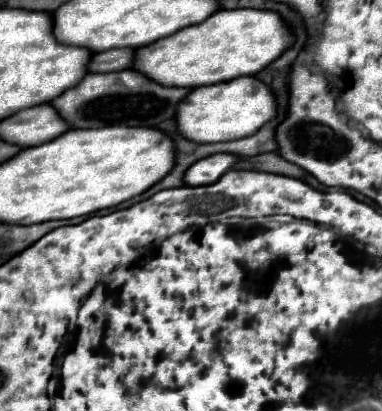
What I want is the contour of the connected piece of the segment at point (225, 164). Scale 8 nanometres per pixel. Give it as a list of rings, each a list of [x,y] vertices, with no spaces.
[[[216,154],[216,156],[202,158],[202,160],[194,162],[194,164],[184,172],[184,184],[186,184],[186,186],[212,184],[212,182],[216,182],[224,172],[228,172],[228,168],[232,168],[232,164],[234,164],[236,160],[238,160],[236,156],[228,156],[228,154]]]

